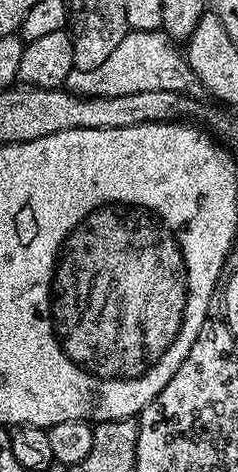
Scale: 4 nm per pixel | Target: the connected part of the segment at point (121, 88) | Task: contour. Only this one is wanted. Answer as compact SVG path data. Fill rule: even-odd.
M162 30L153 32L133 32L128 31L125 38L121 38L117 50L97 66L97 70L73 71L69 74L66 87L79 96L104 96L105 98L115 98L117 94L141 94L144 90L165 90L166 92L178 92L186 94L192 98L199 98L204 95L203 84L193 74L189 66L186 55L179 52L176 43Z

